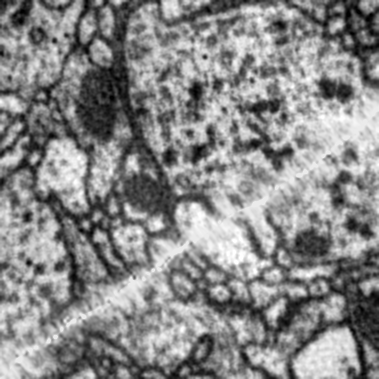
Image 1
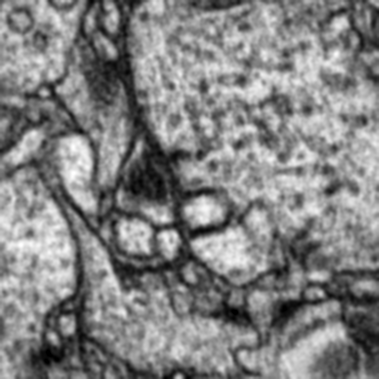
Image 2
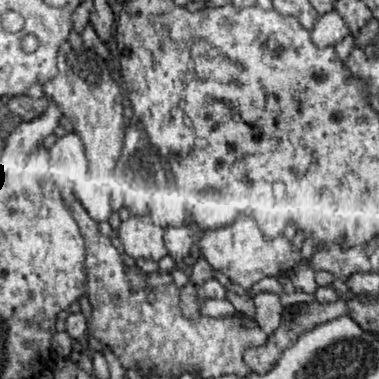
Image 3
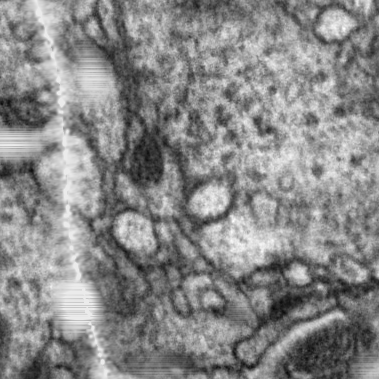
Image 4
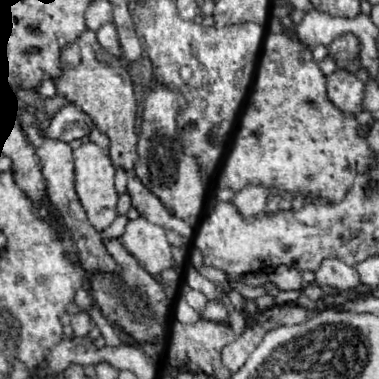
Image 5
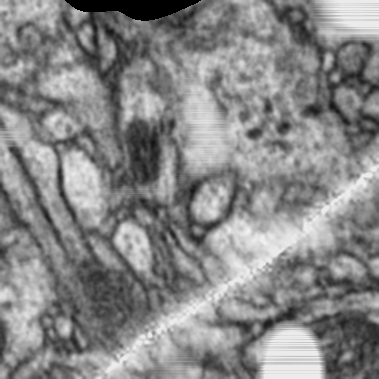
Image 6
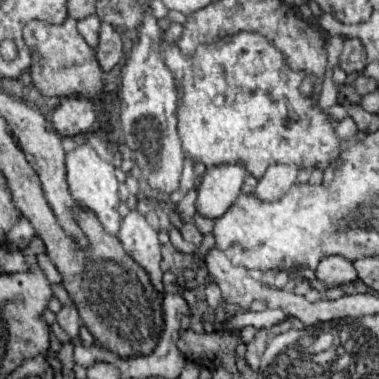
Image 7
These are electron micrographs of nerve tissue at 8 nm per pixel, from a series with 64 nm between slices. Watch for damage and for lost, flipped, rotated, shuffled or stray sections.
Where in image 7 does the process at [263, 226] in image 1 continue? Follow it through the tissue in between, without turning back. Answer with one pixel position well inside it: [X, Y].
[279, 180]

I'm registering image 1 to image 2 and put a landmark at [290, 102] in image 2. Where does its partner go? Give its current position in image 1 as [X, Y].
[284, 107]

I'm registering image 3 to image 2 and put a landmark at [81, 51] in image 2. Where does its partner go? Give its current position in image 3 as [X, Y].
[74, 50]

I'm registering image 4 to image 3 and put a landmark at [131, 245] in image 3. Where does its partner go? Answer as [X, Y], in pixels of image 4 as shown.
[123, 237]

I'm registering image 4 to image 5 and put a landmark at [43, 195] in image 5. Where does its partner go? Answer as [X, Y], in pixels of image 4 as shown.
[35, 200]

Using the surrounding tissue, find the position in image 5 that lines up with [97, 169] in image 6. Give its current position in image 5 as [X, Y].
[112, 167]

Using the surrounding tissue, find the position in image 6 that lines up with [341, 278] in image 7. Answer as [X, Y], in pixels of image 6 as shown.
[346, 274]

